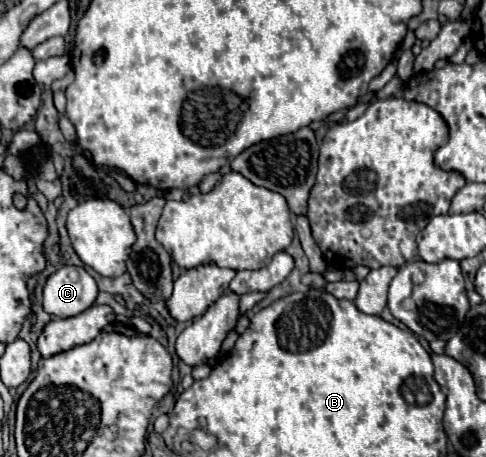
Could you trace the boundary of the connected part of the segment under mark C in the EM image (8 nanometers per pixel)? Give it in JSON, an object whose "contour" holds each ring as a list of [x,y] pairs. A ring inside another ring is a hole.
{"contour":[[[62,266],[44,284],[44,310],[56,318],[68,318],[90,308],[98,296],[94,278],[78,266]]]}

